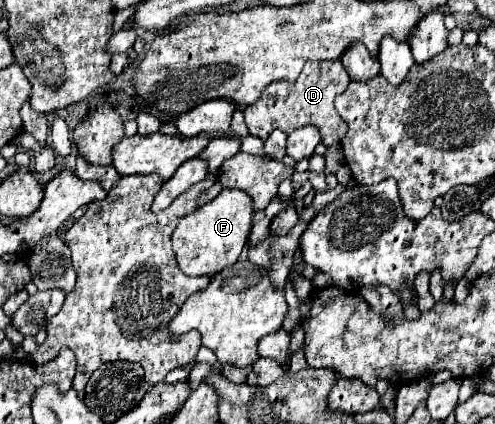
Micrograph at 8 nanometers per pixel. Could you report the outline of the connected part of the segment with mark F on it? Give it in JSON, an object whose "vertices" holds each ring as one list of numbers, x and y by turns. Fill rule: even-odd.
{"vertices":[[222,189,222,193,210,203,196,209,192,215,186,215,172,233,172,247,178,267,186,275,216,275,224,267,234,265,248,245,252,213,252,199,248,199,244,191]]}

